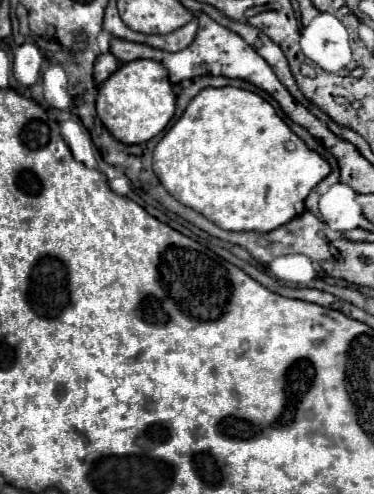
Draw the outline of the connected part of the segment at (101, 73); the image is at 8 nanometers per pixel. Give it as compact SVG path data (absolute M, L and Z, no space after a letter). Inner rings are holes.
M111 53L99 55L95 59L95 81L97 83L103 83L111 73L115 73L117 67L119 67L119 61Z

